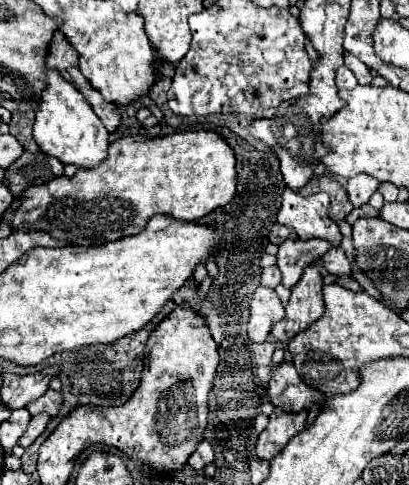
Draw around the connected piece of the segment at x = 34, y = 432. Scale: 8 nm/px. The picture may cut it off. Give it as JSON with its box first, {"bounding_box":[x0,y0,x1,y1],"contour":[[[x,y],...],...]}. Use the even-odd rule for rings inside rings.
{"bounding_box":[18,412,50,448],"contour":[[[46,412],[32,416],[32,420],[30,420],[30,424],[28,424],[28,428],[26,428],[26,432],[24,432],[24,436],[20,438],[18,444],[20,444],[22,448],[28,448],[28,446],[30,446],[30,444],[44,432],[48,420],[50,420],[50,416],[48,416]]]}

